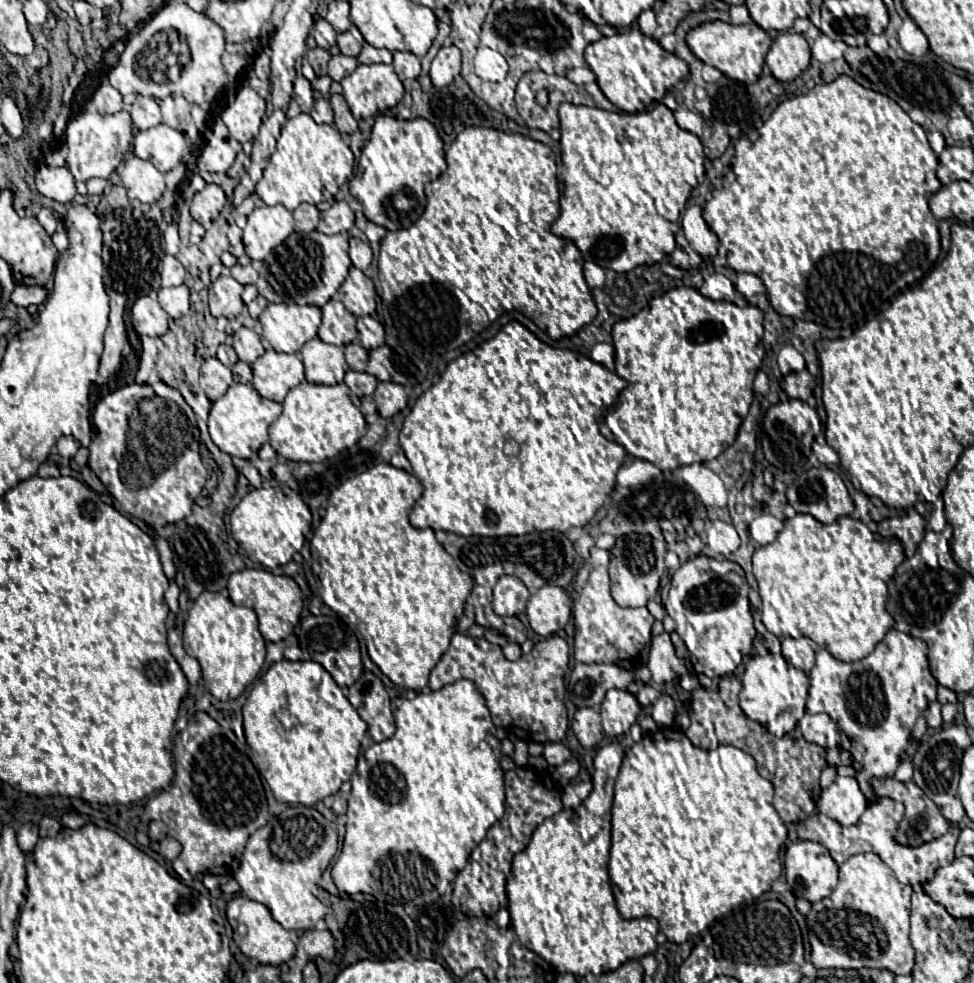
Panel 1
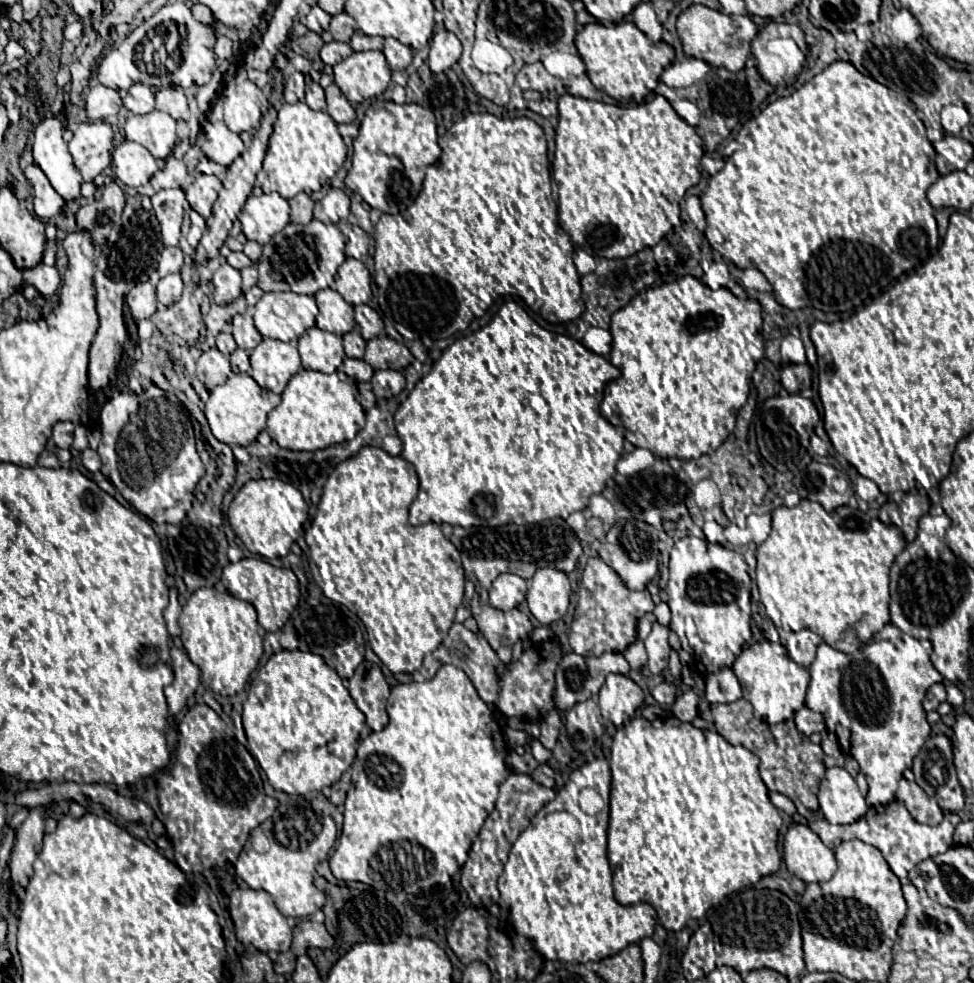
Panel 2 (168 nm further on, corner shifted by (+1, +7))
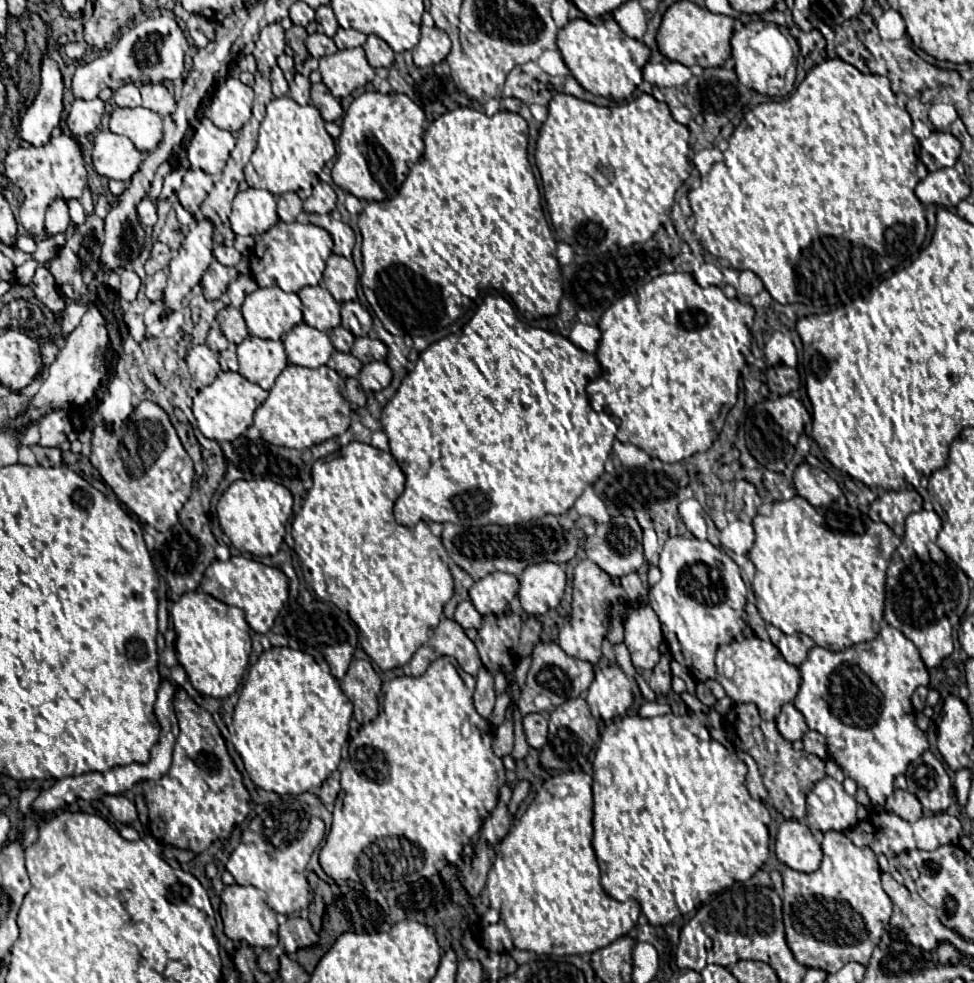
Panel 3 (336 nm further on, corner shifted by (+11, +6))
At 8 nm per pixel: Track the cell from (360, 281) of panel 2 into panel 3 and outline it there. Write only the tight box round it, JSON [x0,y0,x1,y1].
[323,255,359,301]

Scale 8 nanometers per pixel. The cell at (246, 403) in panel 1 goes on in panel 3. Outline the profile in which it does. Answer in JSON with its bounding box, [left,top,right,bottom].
[193,373,267,441]

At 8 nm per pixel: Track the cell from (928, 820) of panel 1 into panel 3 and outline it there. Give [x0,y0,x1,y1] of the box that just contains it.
[887,789,923,821]

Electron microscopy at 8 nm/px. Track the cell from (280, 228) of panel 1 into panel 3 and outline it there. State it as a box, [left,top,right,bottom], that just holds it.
[229,189,279,235]

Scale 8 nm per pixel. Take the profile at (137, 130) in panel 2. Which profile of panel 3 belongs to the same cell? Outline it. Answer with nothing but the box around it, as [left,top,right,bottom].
[109,107,163,153]

